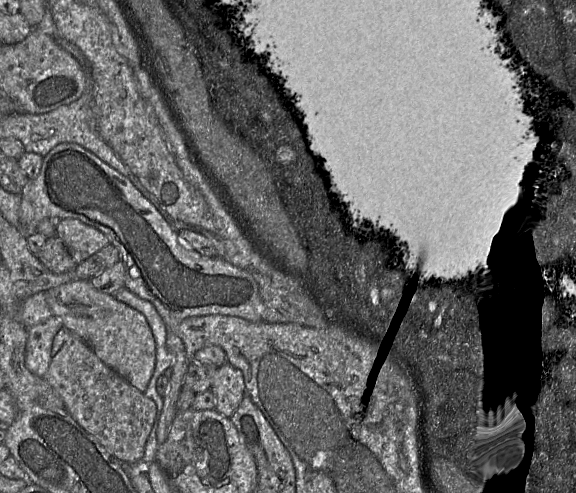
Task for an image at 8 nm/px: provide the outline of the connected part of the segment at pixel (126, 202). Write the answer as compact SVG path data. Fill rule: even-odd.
M60 143L43 156L42 167L37 178L29 181L21 194L17 228L23 236L27 238L35 233L38 223L50 218L78 219L106 234L110 239L110 244L120 252L120 261L126 272L124 287L152 302L161 315L167 331L166 346L174 357L174 365L171 367L172 374L163 398L163 409L157 428L157 442L158 444L164 443L176 416L176 403L188 368L185 347L177 335L178 326L184 319L207 315L235 316L253 323L261 322L263 303L258 283L249 272L234 266L223 258L208 257L190 249L179 238L178 232L126 176L76 143Z

